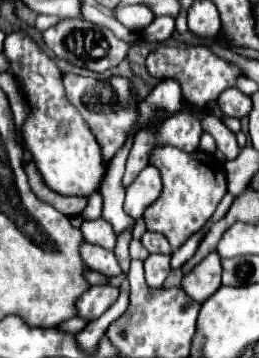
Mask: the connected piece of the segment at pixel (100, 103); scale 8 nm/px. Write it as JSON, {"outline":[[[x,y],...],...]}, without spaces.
{"outline":[[[64,73],[64,87],[68,101],[80,111],[80,115],[96,135],[98,143],[102,145],[102,153],[106,155],[106,159],[112,159],[116,151],[124,145],[132,125],[136,123],[136,99],[130,91],[130,81],[124,77],[92,79],[74,73]]]}

